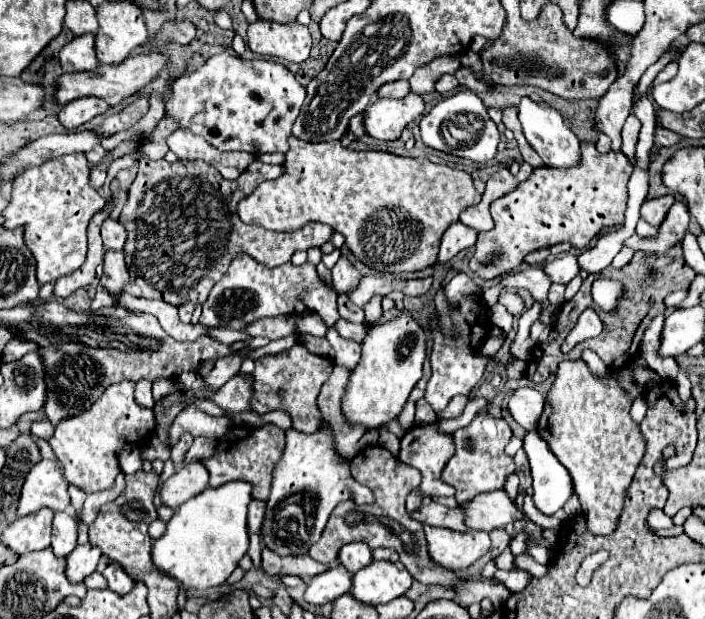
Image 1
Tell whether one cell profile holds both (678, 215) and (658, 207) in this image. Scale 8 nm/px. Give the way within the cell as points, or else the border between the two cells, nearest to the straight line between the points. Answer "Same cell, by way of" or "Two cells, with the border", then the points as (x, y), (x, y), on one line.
Two cells, with the border (659, 228), (659, 226), (663, 223), (663, 220), (665, 220), (665, 218), (667, 217), (667, 214), (669, 213), (671, 206), (678, 199)

